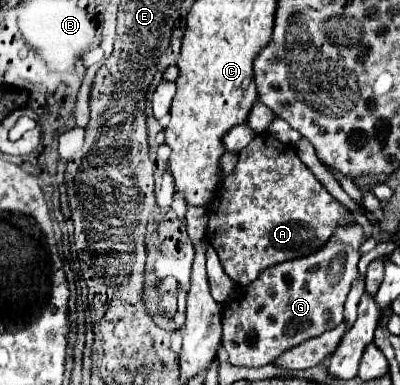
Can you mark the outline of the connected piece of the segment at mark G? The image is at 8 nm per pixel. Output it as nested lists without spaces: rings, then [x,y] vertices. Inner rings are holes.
[[[348,225],[314,255],[266,267],[256,281],[240,287],[240,295],[236,289],[222,309],[222,347],[228,351],[228,361],[232,365],[262,367],[272,363],[272,357],[278,357],[284,349],[338,327],[346,295],[358,275],[362,233],[360,225]],[[340,249],[346,251],[346,261]]]

